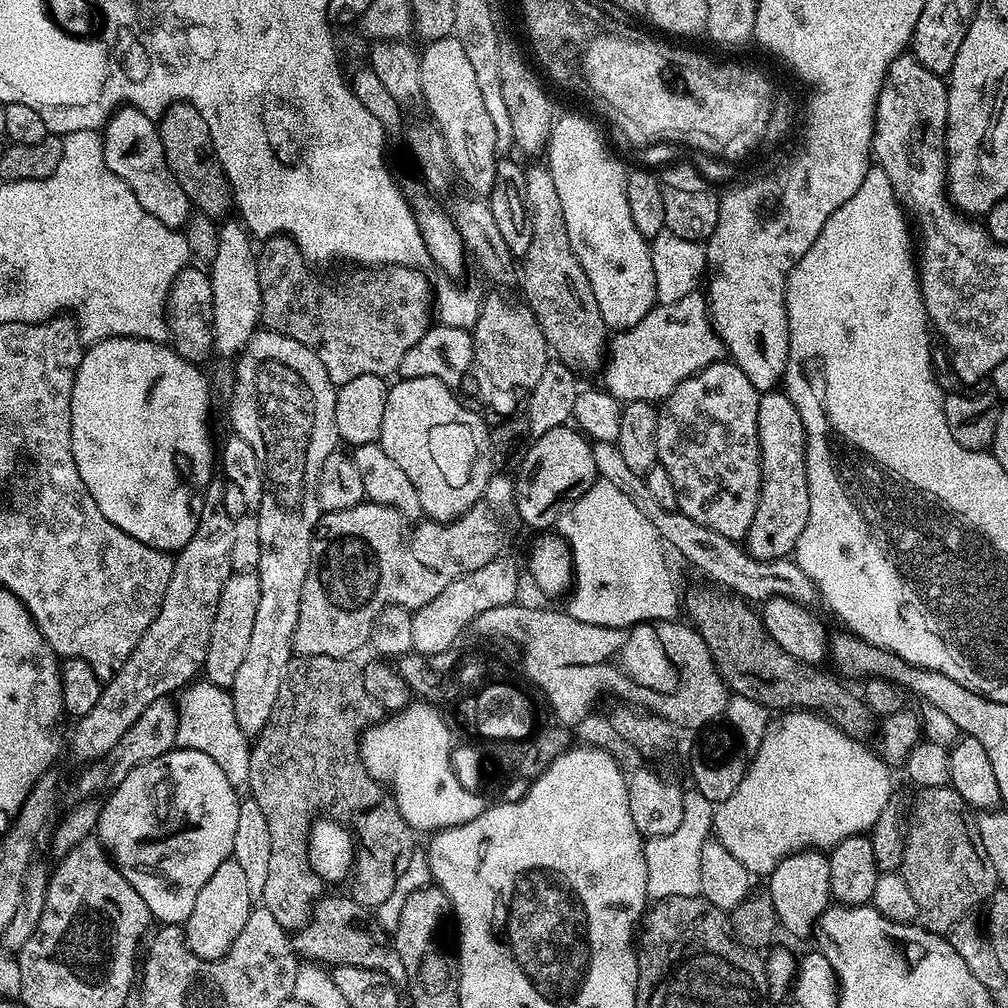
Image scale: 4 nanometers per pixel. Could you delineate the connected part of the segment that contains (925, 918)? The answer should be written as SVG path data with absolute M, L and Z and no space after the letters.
M945 786L923 789L919 795L906 820L904 853L898 871L906 878L914 902L918 902L919 923L927 932L944 934L963 916L975 913L980 903L981 907L991 900L998 881L962 794Z

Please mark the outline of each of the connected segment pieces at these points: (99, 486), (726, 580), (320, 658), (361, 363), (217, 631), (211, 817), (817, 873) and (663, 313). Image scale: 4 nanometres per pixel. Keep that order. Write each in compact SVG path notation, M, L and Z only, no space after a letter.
M129 336L96 340L76 371L70 398L70 442L74 466L98 502L98 510L151 548L175 554L194 538L204 492L214 479L214 448L208 433L208 380L197 365L186 362L167 343Z
M593 443L592 457L597 477L618 486L618 490L622 490L622 494L626 494L626 498L630 498L630 502L634 502L634 506L638 506L638 510L642 510L646 518L650 518L650 523L654 526L654 530L658 530L665 545L671 551L673 548L686 563L693 564L702 575L709 576L704 578L713 585L749 602L763 602L781 596L799 604L815 605L815 600L818 600L816 586L796 564L795 559L759 560L749 554L743 543L722 538L722 534L716 533L715 530L706 530L706 526L694 522L694 518L686 518L686 514L682 514L679 510L665 510L663 506L658 506L658 502L651 496L646 486L643 475L630 470L628 463L622 459L622 450L618 450L615 443Z
M295 655L290 663L286 666L288 674L288 688L284 688L284 692L278 690L278 702L274 702L274 710L270 710L270 718L266 718L266 726L262 726L262 730L251 741L250 747L250 774L248 775L247 791L250 790L250 798L254 802L258 802L259 808L262 810L263 816L266 818L266 827L270 830L270 871L266 877L266 890L262 897L262 906L266 910L270 910L270 914L274 914L274 918L278 918L278 922L283 928L295 930L301 928L312 916L312 905L316 903L325 891L325 881L321 880L319 874L310 866L310 858L308 857L308 831L312 829L312 823L321 814L335 822L343 824L354 837L354 871L350 876L351 895L363 904L369 910L376 910L380 903L386 901L397 885L398 878L401 877L410 861L412 852L418 847L418 836L412 827L406 822L406 818L402 818L402 814L398 810L396 801L389 798L385 791L376 785L365 768L365 764L360 758L360 738L365 728L370 724L377 723L381 719L382 709L378 706L378 702L374 702L374 698L370 698L370 694L366 694L366 682L362 682L362 668L358 663L352 664L351 657L330 656L330 655Z
M291 235L273 236L265 239L263 244L264 249L260 248L258 252L257 270L258 286L261 287L260 319L265 329L281 332L314 350L314 354L318 354L318 362L326 366L326 374L334 386L362 378L362 374L392 378L399 373L406 350L410 350L410 346L428 332L434 316L434 288L428 285L421 269L408 268L405 264L376 266L371 270L356 270L353 276L337 284L327 284L311 272L313 269L306 263Z
M233 572L226 586L222 586L218 610L210 626L210 646L206 650L202 669L210 683L219 688L231 689L234 674L238 674L238 666L242 666L242 661L246 658L250 634L254 630L254 614L258 611L259 593L255 572Z
M173 747L171 752L146 760L130 770L123 782L107 793L108 801L103 801L100 820L96 824L98 839L122 878L126 878L126 882L138 890L149 913L161 925L183 925L190 918L190 910L194 910L198 890L206 886L222 862L230 859L241 802L236 792L237 785L232 784L226 774L222 774L218 762L198 750Z
M801 850L791 852L766 880L766 891L774 902L776 918L781 929L792 936L813 935L820 916L830 907L832 891L830 890L830 862L827 855L820 850Z
M695 291L673 304L657 303L633 328L617 331L611 337L602 364L602 388L621 402L662 402L686 378L725 356L724 343L712 331L708 301Z

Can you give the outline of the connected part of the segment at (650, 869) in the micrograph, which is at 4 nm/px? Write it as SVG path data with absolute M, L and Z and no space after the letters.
M685 791L682 798L682 822L671 834L650 836L644 840L646 890L653 901L679 896L698 896L702 886L702 846L713 835L714 805L701 792Z

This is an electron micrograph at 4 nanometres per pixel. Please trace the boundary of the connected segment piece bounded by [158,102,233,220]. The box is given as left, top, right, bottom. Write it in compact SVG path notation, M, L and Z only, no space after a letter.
M172 104L165 108L158 120L162 150L166 154L166 166L170 174L185 191L193 207L204 216L218 220L231 211L232 191L229 177L225 169L216 160L216 151L210 138L210 126L206 126L206 118L194 110L192 104Z

